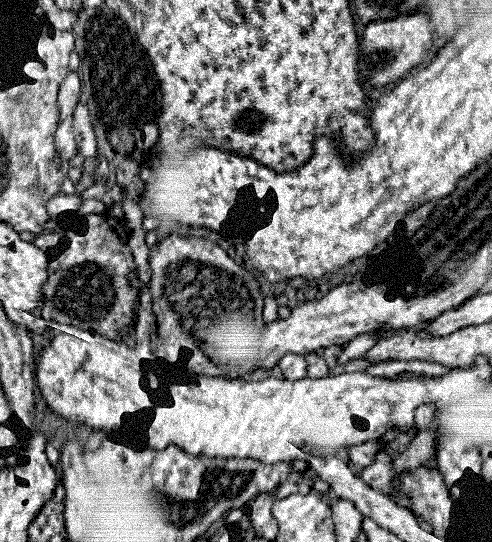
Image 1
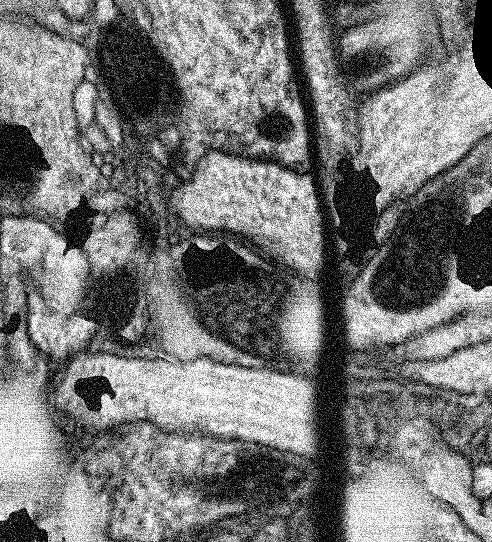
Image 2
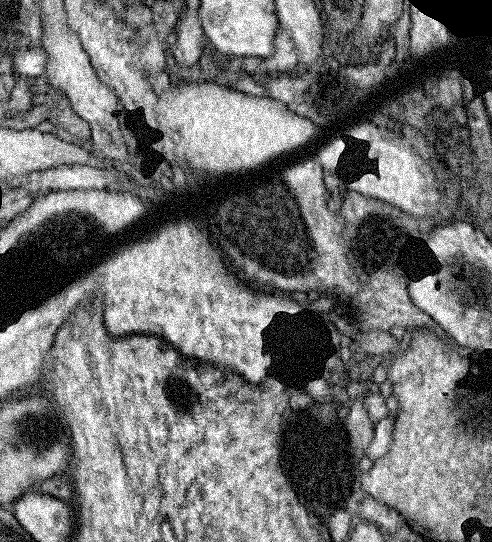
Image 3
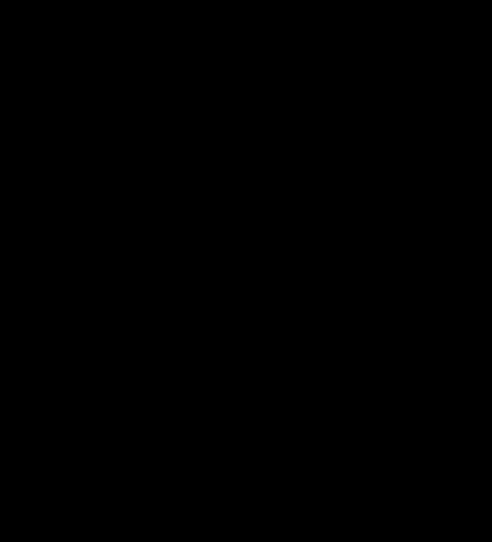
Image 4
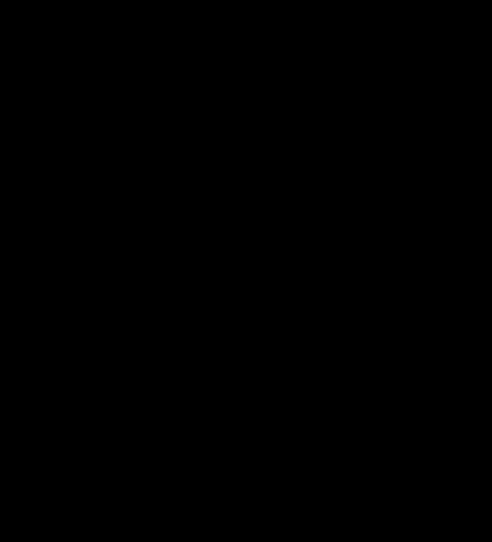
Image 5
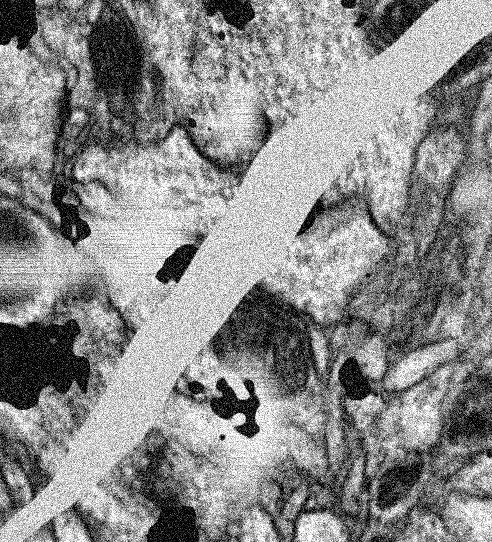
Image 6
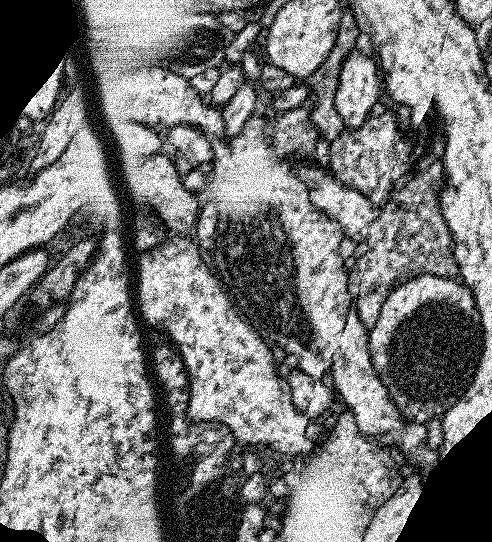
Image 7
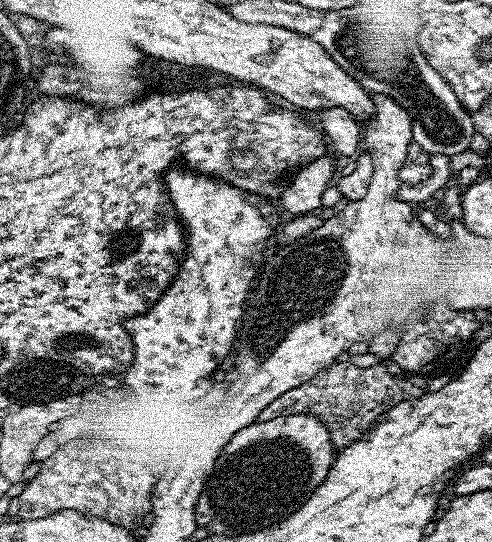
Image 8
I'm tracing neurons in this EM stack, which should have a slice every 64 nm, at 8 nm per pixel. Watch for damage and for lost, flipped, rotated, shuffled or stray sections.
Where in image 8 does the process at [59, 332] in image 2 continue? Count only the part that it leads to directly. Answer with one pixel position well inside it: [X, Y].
[266, 472]

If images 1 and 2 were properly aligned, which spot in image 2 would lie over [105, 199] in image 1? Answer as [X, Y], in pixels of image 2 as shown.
[136, 195]

